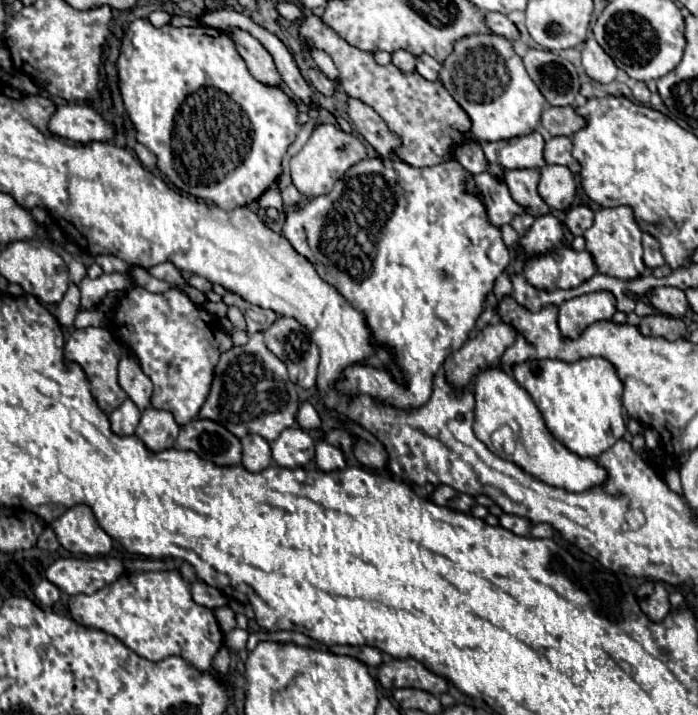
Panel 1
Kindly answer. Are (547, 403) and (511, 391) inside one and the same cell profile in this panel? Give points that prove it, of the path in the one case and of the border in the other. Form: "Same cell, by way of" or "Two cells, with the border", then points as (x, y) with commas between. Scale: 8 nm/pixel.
Two cells, with the border (510, 372), (515, 377), (515, 380), (529, 393), (535, 406), (539, 409), (549, 432), (555, 438), (560, 440), (577, 456), (597, 459)

